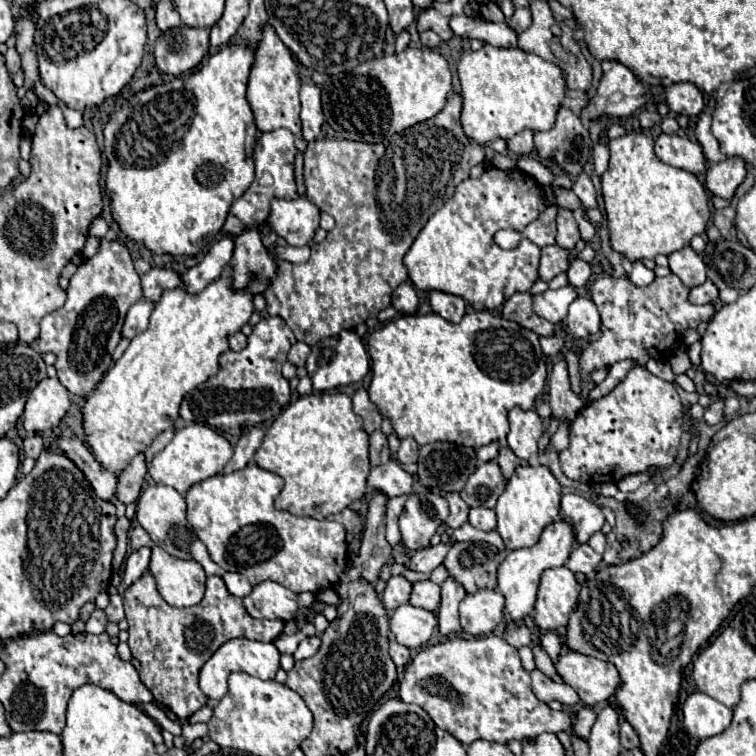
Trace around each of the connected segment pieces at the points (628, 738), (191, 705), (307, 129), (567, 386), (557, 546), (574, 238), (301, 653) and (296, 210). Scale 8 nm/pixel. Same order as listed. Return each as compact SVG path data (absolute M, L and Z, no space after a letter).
M623 721L621 723L621 745L623 745L623 749L635 749L635 747L639 747L639 739L637 739L637 733L635 733L635 729L627 723L627 721Z
M143 573L123 595L129 623L129 647L139 659L139 677L157 701L167 705L177 717L189 717L199 711L207 697L199 689L201 665L229 639L247 637L253 641L275 641L283 633L281 619L255 619L243 607L239 597L233 597L223 579L207 577L207 589L201 603L193 607L171 607L163 601L153 575Z
M313 83L301 85L301 125L305 141L313 141L319 135L323 123L321 111L321 95Z
M559 359L553 365L553 371L549 375L549 405L553 409L553 417L559 417L565 423L571 423L579 409L587 405L585 399L577 397L571 391L571 383L569 383L569 371L567 371L567 361Z
M557 519L545 527L537 545L527 547L527 549L515 549L515 551L507 553L505 561L501 563L499 575L497 575L497 581L499 581L497 589L505 595L505 617L507 617L507 621L517 623L533 611L541 573L545 569L561 567L569 559L569 553L573 551L575 543L577 543L577 539L575 539L573 525L567 519Z
M559 209L557 215L557 245L573 249L575 243L579 241L579 227L571 211Z
M311 637L311 639L305 639L299 643L297 651L295 651L295 659L301 659L301 657L309 657L309 655L315 655L317 649L319 649L321 641L319 637Z
M307 195L277 199L271 205L267 225L289 245L303 247L313 239L313 233L319 227L319 213L319 207Z

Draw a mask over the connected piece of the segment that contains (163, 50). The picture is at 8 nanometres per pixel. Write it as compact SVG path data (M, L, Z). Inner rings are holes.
M173 27L155 43L155 65L161 73L183 75L195 69L209 51L209 31Z

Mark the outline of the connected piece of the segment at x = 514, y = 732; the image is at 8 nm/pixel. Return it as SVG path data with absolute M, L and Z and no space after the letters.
M497 635L471 637L471 639L453 637L419 651L417 657L411 659L411 663L405 669L399 697L405 703L415 703L423 707L437 727L449 731L463 745L471 745L477 739L487 739L497 743L507 743L511 739L521 741L525 737L535 737L545 731L559 733L571 729L571 717L567 713L549 709L543 701L539 701L533 695L529 685L529 673L523 669L523 665L519 665L517 649Z

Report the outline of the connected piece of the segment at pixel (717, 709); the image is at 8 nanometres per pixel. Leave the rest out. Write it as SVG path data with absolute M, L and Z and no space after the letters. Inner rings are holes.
M691 693L683 703L683 723L691 737L709 739L723 733L731 723L733 711L705 693Z

